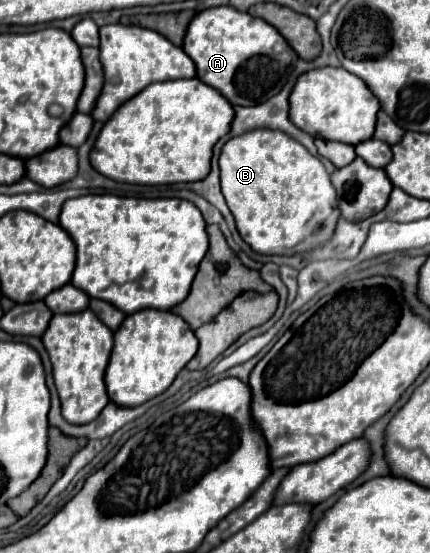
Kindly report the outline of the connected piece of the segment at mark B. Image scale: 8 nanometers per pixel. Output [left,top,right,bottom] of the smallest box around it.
[220,130,340,254]

